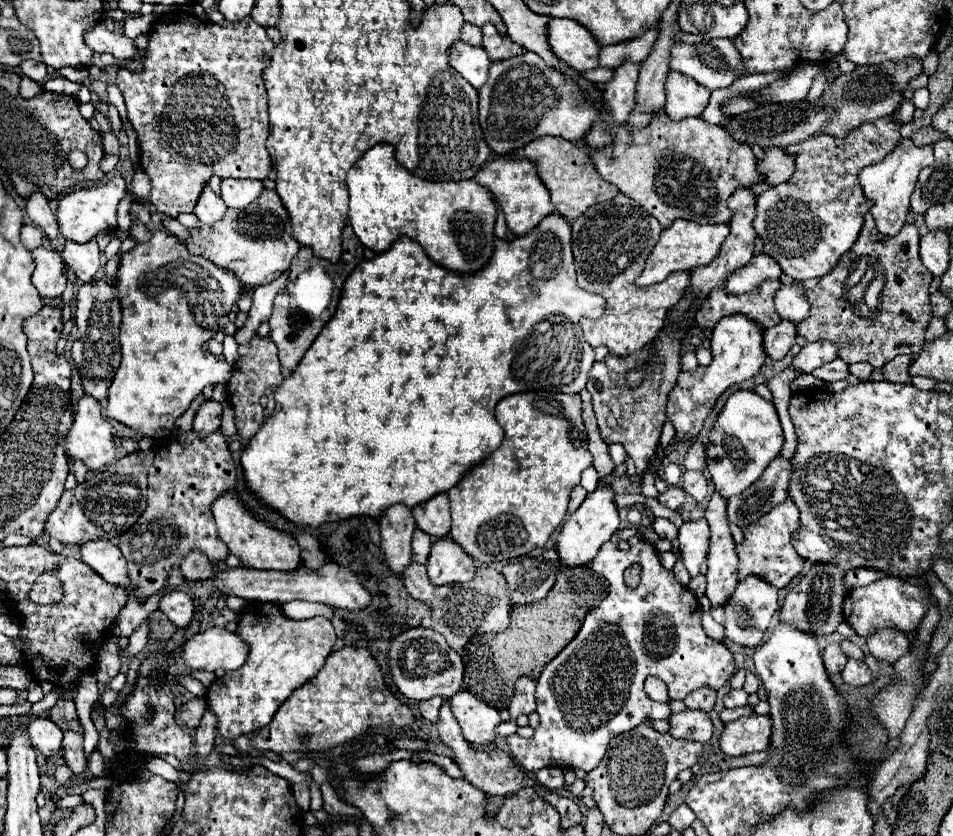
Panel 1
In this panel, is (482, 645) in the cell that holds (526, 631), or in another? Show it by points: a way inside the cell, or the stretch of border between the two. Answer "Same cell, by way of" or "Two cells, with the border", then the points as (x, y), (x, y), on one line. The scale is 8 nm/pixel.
Same cell, by way of (502, 638)

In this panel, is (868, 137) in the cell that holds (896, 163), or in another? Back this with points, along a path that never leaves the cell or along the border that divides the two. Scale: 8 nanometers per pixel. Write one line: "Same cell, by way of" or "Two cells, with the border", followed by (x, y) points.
Two cells, with the border (860, 184), (859, 172), (864, 167), (878, 164), (886, 159), (888, 155), (891, 155), (891, 152), (894, 152), (894, 149), (902, 139)

